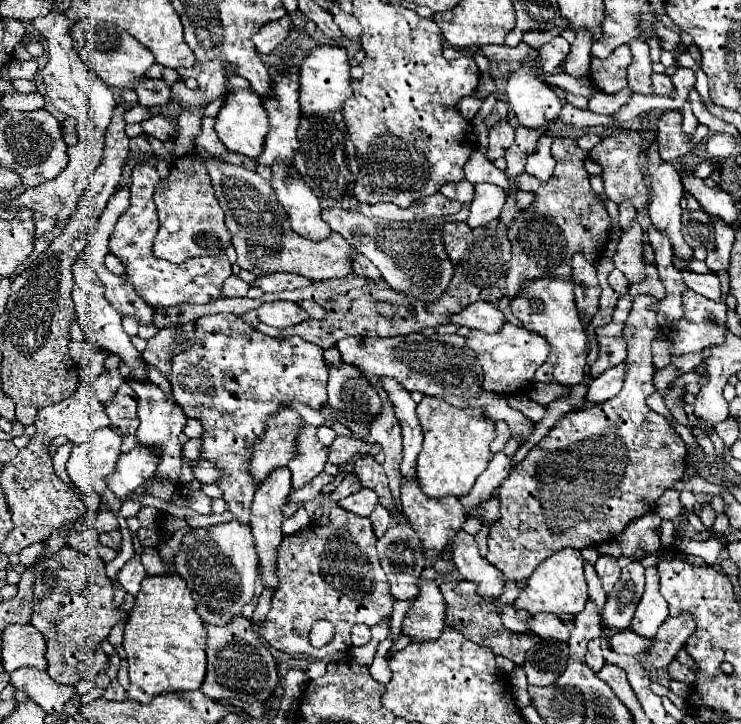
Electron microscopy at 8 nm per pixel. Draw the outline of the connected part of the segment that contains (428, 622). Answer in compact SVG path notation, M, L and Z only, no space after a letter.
M420 579L420 595L408 609L402 633L410 637L410 641L434 641L440 637L444 629L444 597L438 589L436 581Z

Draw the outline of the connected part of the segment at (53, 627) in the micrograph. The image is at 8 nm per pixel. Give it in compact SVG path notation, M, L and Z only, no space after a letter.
M64 547L54 559L46 559L36 565L32 625L46 639L46 671L54 681L74 685L82 679L94 679L104 671L108 655L102 651L100 643L124 617L120 609L112 607L112 601L114 589L106 577L106 563L94 551L80 553Z

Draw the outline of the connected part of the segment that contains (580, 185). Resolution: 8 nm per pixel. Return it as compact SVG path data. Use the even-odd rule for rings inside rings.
M556 137L552 143L552 155L556 159L554 175L548 181L538 181L528 177L526 173L518 177L518 181L508 181L506 173L496 169L482 151L474 149L464 173L466 179L474 185L478 183L494 183L500 187L518 185L518 189L534 193L532 205L522 211L514 223L508 227L508 237L510 237L510 247L512 247L512 259L510 259L510 269L508 269L508 293L510 297L516 297L520 291L522 283L526 279L536 279L536 277L570 277L570 261L576 251L582 251L588 261L600 259L600 253L604 253L608 233L610 233L610 217L604 205L596 199L588 173L584 169L584 161L590 157L588 151L580 149L574 139L568 137Z

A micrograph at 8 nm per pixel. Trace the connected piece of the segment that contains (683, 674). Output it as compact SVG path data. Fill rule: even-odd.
M676 659L668 665L668 675L670 675L670 679L680 679L680 681L686 683L688 687L694 683L694 673L692 673L686 665L678 663Z

